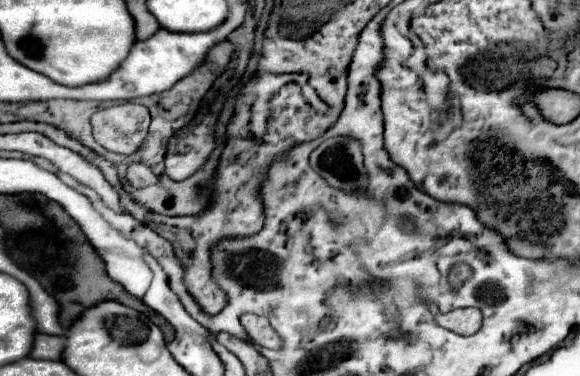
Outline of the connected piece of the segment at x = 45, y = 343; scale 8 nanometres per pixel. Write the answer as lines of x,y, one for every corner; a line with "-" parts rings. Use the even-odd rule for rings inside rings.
39,334
35,336
35,350
31,350
31,358
41,358
41,360
61,360
61,350
63,350
63,338
61,336
49,336
49,334

